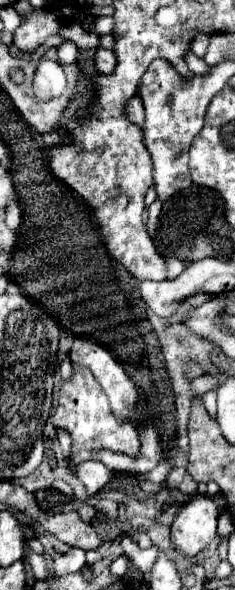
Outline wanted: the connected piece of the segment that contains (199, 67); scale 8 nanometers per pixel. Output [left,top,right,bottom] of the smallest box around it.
[185,50,209,74]

